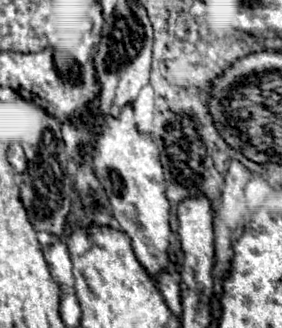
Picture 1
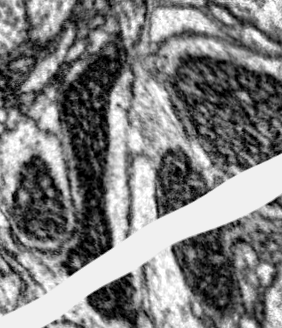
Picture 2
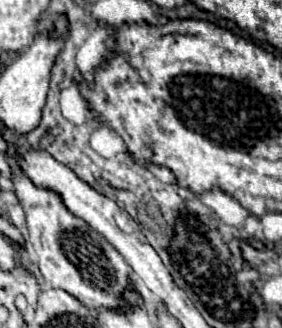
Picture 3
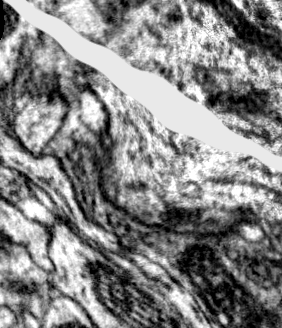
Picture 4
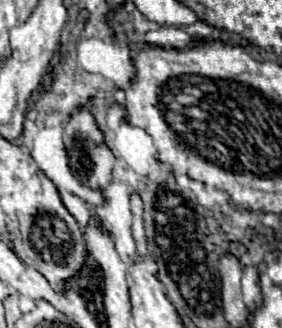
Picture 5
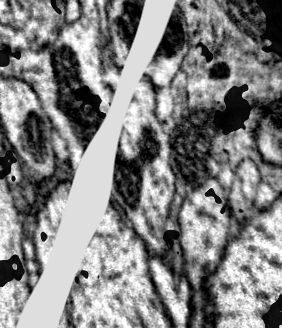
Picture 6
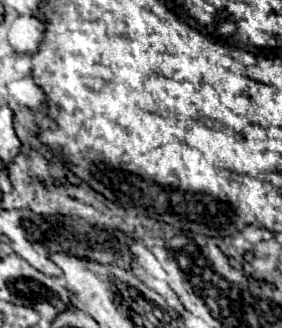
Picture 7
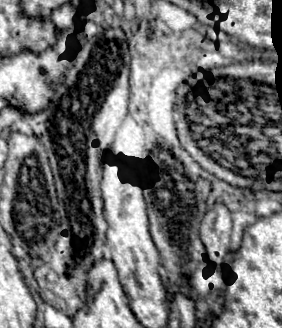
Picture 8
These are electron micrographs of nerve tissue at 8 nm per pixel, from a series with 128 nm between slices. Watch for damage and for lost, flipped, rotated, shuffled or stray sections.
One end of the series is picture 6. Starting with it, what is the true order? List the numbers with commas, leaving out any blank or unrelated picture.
6, 1, 8, 2, 5, 3, 4, 7

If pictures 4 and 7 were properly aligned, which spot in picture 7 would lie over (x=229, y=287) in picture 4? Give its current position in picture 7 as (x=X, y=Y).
(x=217, y=276)

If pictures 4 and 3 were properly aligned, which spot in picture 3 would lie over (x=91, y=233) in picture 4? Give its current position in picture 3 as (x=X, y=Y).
(x=85, y=215)

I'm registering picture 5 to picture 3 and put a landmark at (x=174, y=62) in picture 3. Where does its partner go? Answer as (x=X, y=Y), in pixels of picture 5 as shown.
(x=161, y=66)

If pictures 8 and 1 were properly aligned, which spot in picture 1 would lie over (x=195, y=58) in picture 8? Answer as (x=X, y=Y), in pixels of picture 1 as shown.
(x=207, y=46)

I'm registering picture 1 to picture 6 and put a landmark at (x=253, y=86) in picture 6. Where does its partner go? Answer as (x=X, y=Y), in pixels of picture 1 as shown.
(x=236, y=70)

